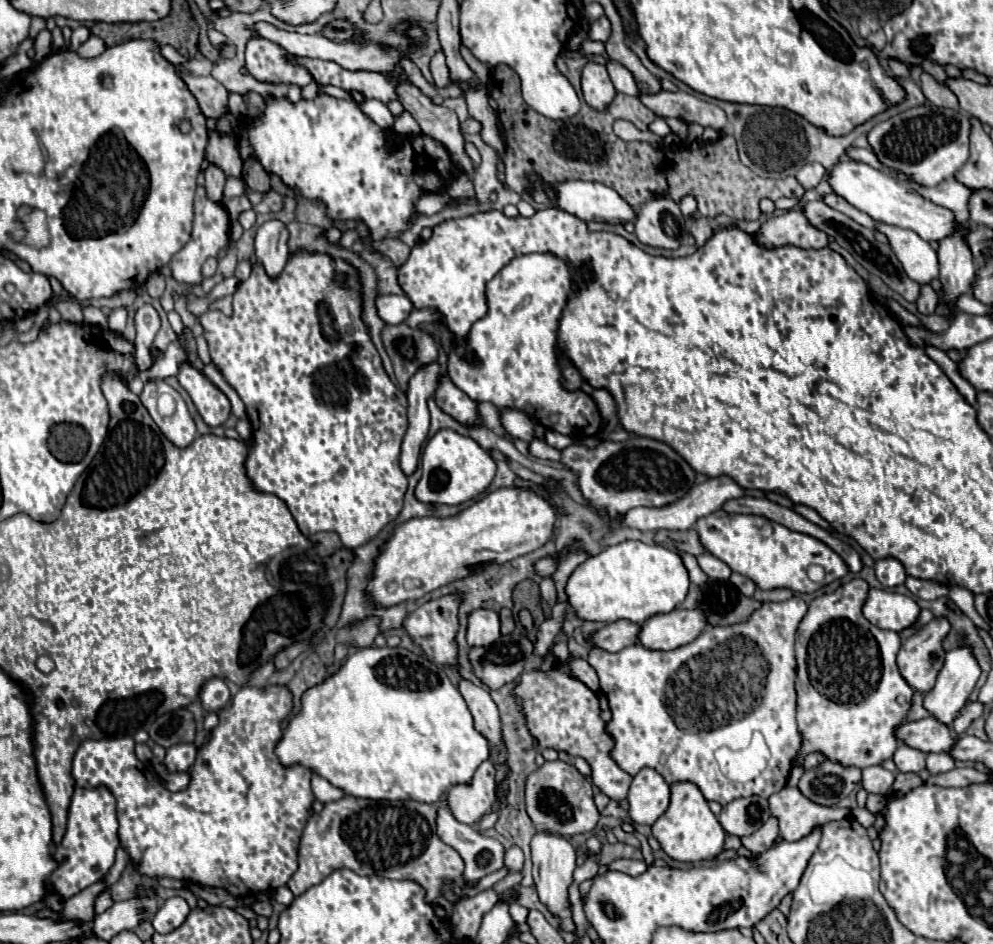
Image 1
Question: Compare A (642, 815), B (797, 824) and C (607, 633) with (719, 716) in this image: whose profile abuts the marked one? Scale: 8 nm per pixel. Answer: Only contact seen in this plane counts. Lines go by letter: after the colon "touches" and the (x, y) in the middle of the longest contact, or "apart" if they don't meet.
A: touches (656, 771)
B: touches (776, 792)
C: touches (614, 652)

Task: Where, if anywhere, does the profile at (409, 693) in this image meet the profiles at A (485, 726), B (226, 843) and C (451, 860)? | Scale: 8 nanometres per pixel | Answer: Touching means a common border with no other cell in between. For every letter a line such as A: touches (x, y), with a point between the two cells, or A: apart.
A: touches (473, 721)
B: touches (279, 759)
C: touches (390, 800)

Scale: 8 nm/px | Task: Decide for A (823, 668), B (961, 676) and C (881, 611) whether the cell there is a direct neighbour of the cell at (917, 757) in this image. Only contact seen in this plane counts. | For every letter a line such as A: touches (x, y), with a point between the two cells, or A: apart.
A: touches (895, 750)
B: apart
C: apart

